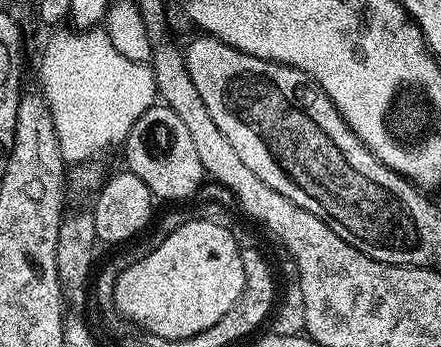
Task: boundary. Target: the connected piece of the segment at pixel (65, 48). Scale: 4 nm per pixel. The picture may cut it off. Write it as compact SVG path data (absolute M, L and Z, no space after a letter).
M57 29L52 32L53 35L49 39L49 44L45 47L45 52L41 55L41 87L39 87L40 94L45 96L47 105L51 109L51 121L55 123L55 137L59 139L59 153L65 158L66 164L80 165L93 160L96 160L97 155L104 153L108 147L124 144L125 138L131 133L131 129L135 125L135 121L139 117L143 117L143 113L147 113L147 109L154 106L155 100L158 98L157 86L153 80L152 66L144 63L136 63L128 60L119 53L118 49L112 45L108 39L108 33L104 29Z

